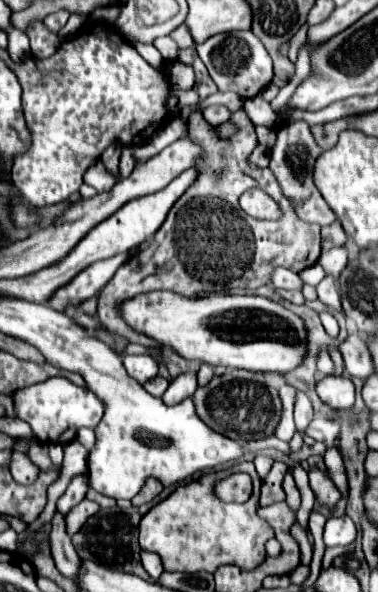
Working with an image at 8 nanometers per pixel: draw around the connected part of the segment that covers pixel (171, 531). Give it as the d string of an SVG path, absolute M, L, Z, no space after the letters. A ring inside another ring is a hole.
M252 462L236 464L224 472L210 472L192 480L184 486L178 486L166 500L150 508L140 520L140 546L156 552L162 558L164 570L168 572L214 572L222 564L234 564L238 568L252 570L266 558L266 542L274 538L274 528L258 516L258 498L260 498L262 478L254 470ZM230 472L246 472L252 476L254 492L244 504L226 504L220 502L212 486L216 480L224 478Z

